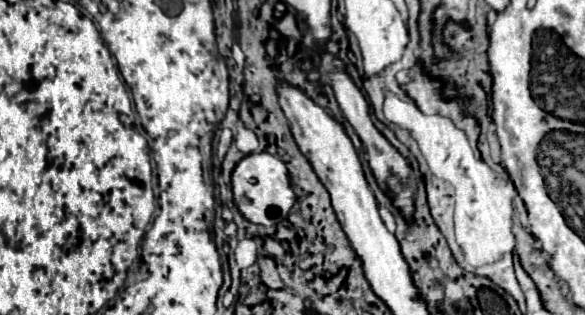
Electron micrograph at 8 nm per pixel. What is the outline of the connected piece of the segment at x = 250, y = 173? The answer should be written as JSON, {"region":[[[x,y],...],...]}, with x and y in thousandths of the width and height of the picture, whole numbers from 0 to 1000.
{"region":[[[431,486],[421,492],[397,549],[397,606],[400,606],[400,644],[407,670],[438,714],[472,714],[482,695],[489,695],[496,657],[503,651],[506,625],[499,606],[499,581],[492,562],[489,524],[462,492],[462,486]]]}

